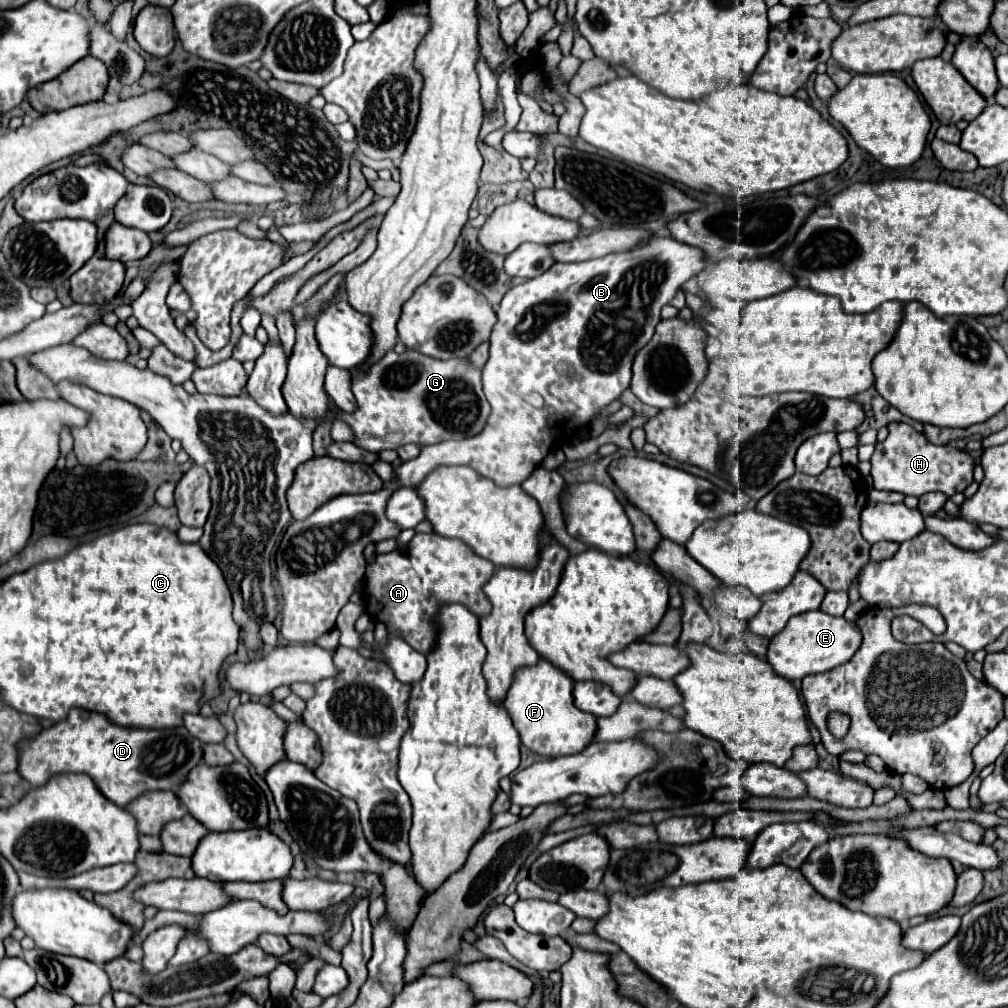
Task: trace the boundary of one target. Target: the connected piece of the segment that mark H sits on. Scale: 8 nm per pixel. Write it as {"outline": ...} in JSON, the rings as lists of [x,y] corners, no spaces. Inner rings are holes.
{"outline":[[[888,423],[888,437],[884,443],[876,443],[872,453],[872,479],[876,489],[884,491],[898,491],[904,495],[920,497],[930,491],[942,491],[944,495],[952,497],[958,491],[964,491],[972,481],[974,473],[974,457],[968,451],[958,447],[936,447],[926,441],[922,433],[918,433],[908,423]]]}

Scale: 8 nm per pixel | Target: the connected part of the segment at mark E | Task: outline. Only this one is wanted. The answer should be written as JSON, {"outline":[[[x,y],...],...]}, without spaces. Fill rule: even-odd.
{"outline":[[[812,611],[792,617],[790,623],[776,637],[770,639],[766,657],[778,675],[790,681],[804,679],[806,675],[824,673],[846,663],[860,647],[860,641],[862,635],[854,623],[848,623],[844,617],[832,617],[824,615],[822,611]]]}

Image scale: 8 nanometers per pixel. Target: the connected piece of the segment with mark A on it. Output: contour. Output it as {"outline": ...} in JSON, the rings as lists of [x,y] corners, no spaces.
{"outline":[[[416,533],[408,551],[390,551],[376,555],[364,577],[364,595],[368,611],[374,619],[386,623],[388,631],[404,635],[410,647],[428,653],[434,645],[436,627],[432,623],[442,603],[464,603],[478,617],[488,615],[488,599],[484,599],[484,579],[492,575],[494,563],[478,557],[460,539],[440,537],[438,533]]]}

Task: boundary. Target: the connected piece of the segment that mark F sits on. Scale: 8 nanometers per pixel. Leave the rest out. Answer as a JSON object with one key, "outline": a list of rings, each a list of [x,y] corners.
{"outline":[[[540,657],[536,665],[520,667],[514,673],[514,681],[506,695],[506,709],[520,733],[522,743],[546,757],[562,757],[582,751],[596,731],[596,717],[580,711],[572,697],[574,681],[560,667],[552,665],[548,659]]]}

